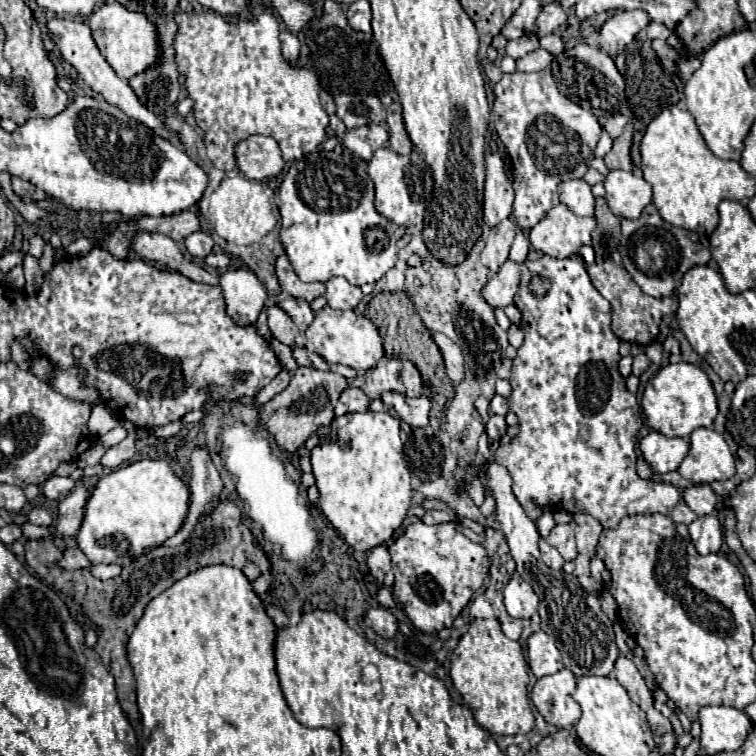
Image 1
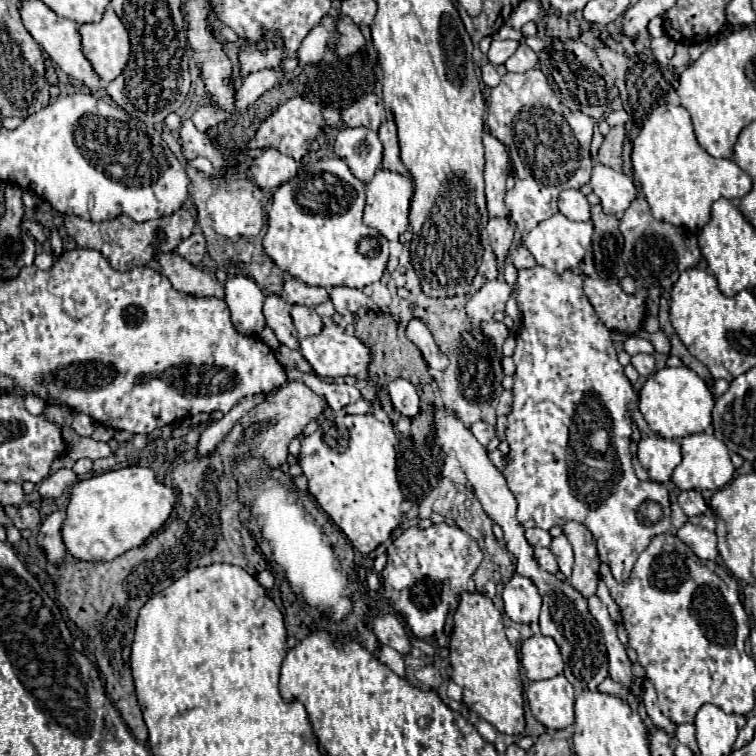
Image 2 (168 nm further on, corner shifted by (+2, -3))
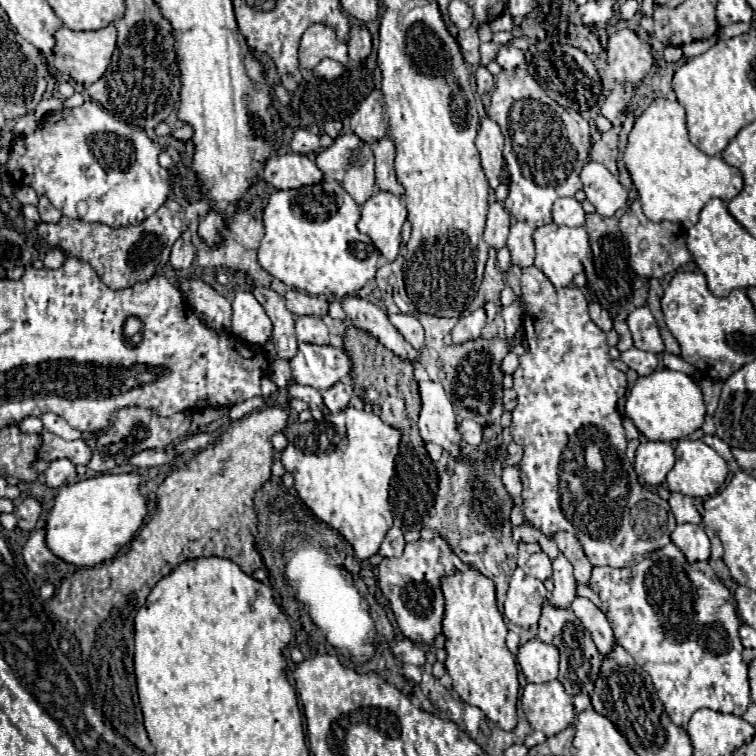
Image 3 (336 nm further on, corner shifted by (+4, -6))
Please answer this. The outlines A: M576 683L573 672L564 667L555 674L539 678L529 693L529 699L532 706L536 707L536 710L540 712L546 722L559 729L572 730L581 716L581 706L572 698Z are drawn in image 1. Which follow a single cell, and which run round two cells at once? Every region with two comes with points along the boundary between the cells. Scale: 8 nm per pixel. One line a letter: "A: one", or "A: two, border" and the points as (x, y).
A: one

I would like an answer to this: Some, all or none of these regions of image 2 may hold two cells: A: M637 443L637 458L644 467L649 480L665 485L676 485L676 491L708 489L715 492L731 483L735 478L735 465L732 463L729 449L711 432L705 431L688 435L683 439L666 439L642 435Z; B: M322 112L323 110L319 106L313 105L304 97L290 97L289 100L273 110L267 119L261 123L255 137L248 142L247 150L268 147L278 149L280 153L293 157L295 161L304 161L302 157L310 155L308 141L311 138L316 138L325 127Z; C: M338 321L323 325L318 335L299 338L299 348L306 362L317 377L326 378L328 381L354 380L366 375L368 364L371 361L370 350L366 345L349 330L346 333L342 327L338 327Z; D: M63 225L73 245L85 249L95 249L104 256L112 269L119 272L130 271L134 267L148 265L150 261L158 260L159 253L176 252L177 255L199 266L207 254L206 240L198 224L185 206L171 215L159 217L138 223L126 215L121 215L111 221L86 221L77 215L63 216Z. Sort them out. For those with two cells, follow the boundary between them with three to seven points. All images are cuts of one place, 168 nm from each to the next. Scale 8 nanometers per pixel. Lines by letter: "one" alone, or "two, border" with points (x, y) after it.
A: two, border (680, 441), (681, 460), (671, 473), (670, 484)
B: one
C: one
D: two, border (197, 228), (177, 245), (175, 251)

